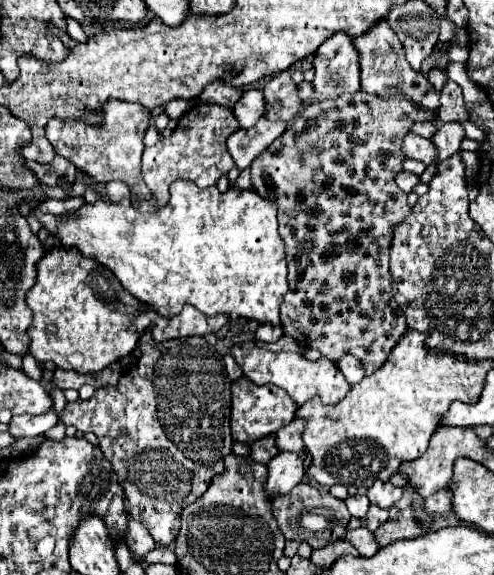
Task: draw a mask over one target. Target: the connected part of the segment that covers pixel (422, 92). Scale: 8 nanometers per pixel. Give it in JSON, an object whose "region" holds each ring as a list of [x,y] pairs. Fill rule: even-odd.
{"region":[[[385,20],[375,24],[371,32],[365,32],[363,36],[355,36],[355,46],[359,50],[359,64],[361,64],[361,90],[373,92],[377,96],[387,96],[389,90],[399,90],[403,92],[409,100],[415,102],[417,108],[425,110],[437,110],[439,108],[439,92],[433,90],[433,86],[419,74],[415,72],[409,62],[405,60],[405,50],[395,36],[395,32],[389,28]]]}

